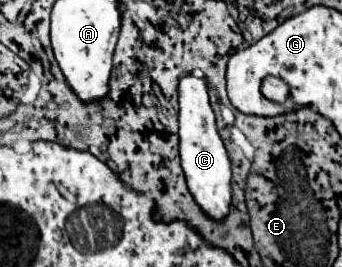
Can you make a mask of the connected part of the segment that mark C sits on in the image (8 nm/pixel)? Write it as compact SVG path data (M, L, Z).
M185 75L179 81L179 147L181 167L195 203L213 221L223 221L231 205L231 159L215 125L207 83L195 75Z

